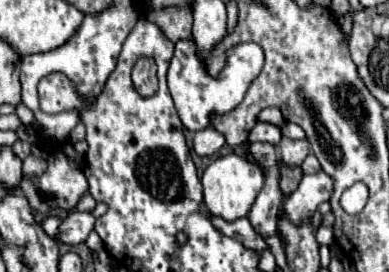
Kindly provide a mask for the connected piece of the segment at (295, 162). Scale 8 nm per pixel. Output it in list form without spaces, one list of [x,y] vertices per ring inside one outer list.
[[[284,137],[282,143],[278,143],[278,147],[280,147],[282,163],[286,163],[286,167],[300,167],[302,161],[306,159],[308,151],[310,151],[310,143],[308,143],[308,139],[292,141],[292,139]]]

